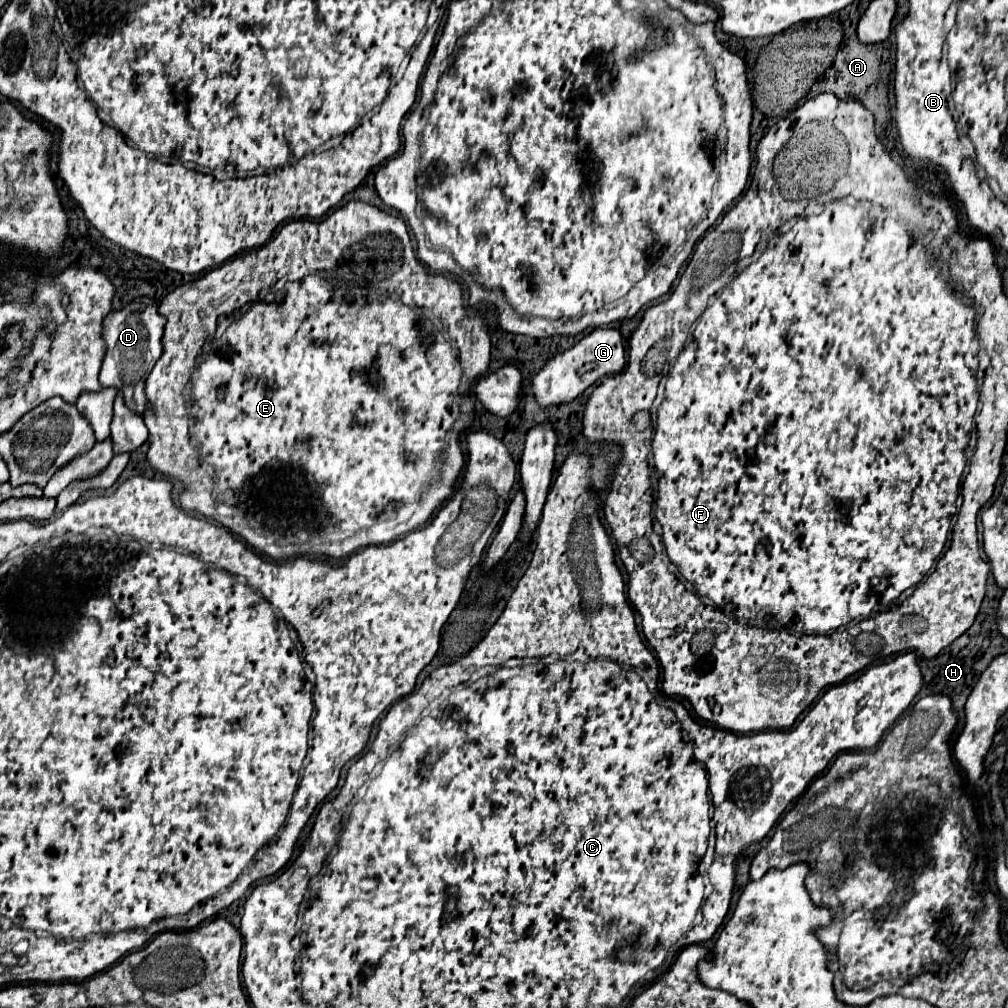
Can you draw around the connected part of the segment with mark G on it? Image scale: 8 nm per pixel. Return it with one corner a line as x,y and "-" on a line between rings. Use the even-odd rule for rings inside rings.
594,329
572,349
552,357
532,381
532,391
542,407
568,403
606,373
618,373
626,365
626,341
618,329

